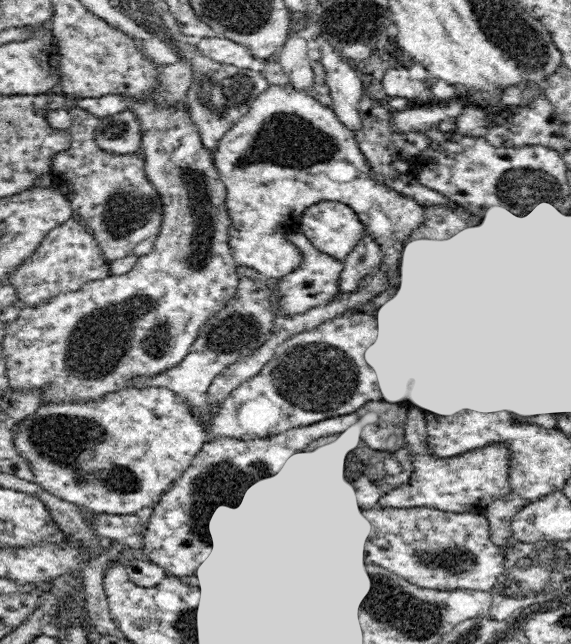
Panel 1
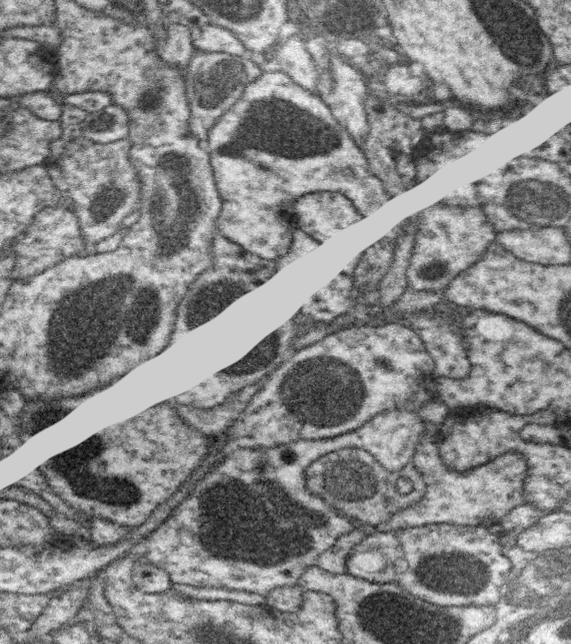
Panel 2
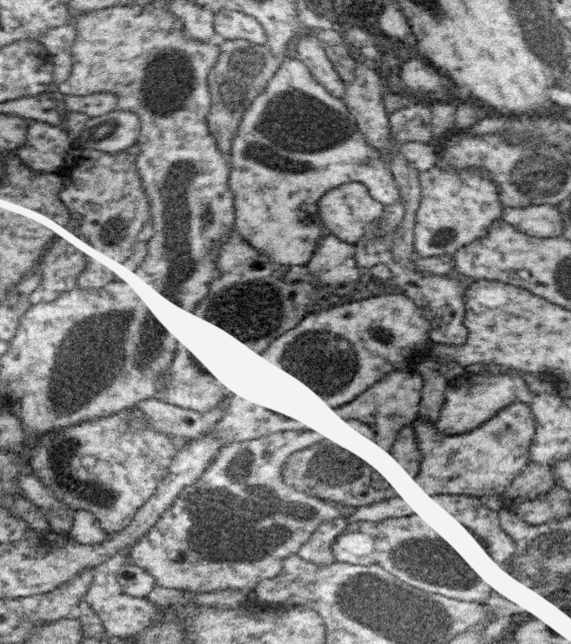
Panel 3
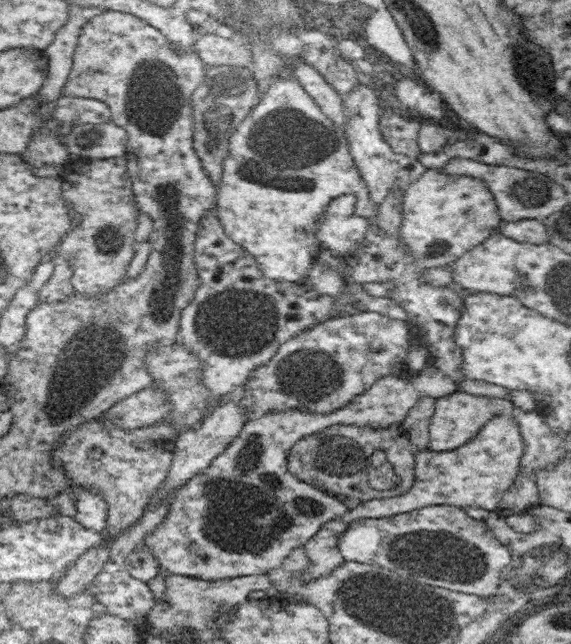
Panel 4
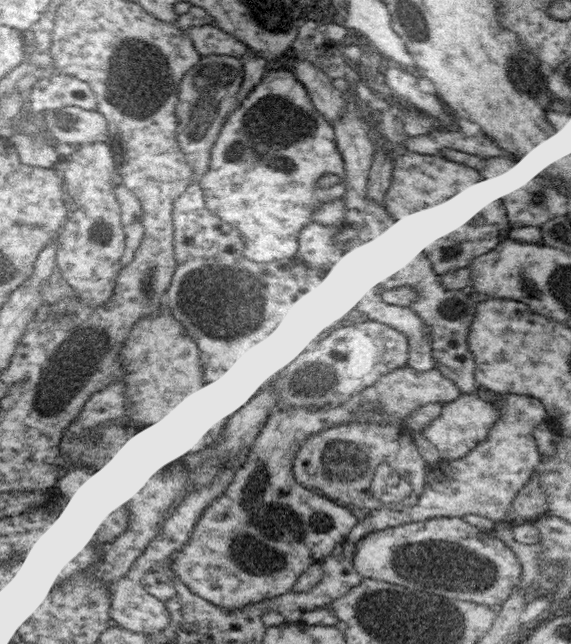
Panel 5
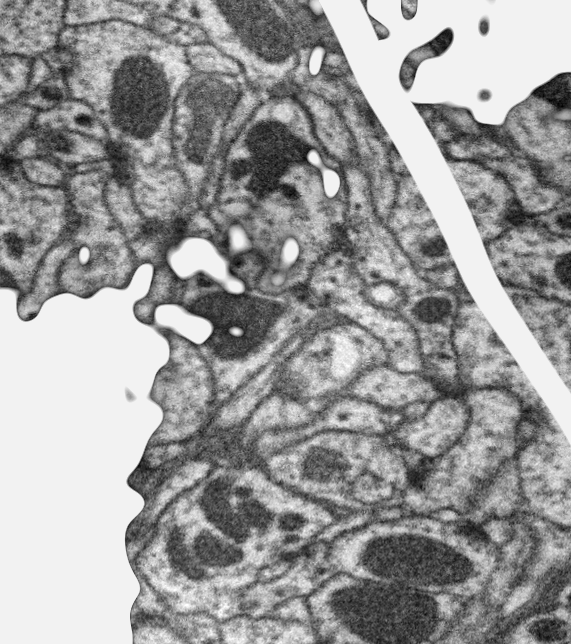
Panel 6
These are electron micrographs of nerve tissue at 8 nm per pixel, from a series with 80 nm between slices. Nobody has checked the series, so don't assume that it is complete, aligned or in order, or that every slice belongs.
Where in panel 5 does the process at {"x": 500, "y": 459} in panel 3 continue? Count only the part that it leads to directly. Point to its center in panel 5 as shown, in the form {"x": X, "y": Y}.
{"x": 485, "y": 483}

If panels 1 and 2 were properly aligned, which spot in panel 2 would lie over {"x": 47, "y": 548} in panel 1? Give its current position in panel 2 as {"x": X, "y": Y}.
{"x": 52, "y": 556}

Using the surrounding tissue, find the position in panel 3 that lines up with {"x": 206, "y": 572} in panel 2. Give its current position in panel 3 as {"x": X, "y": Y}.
{"x": 192, "y": 574}

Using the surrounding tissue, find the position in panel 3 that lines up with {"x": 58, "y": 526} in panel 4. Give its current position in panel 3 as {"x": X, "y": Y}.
{"x": 50, "y": 537}

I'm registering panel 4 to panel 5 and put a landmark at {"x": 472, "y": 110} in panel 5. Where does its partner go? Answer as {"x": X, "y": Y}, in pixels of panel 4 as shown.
{"x": 483, "y": 122}

